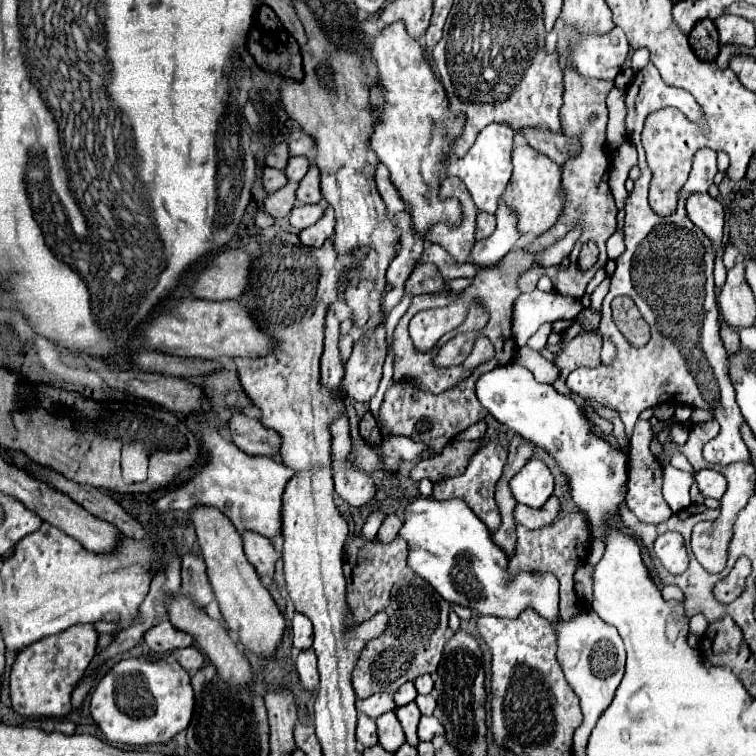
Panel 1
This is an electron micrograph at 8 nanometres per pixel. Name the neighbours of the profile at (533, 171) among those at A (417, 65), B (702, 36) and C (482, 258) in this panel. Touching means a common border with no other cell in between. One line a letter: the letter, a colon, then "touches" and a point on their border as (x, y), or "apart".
A: apart
B: apart
C: touches (517, 215)

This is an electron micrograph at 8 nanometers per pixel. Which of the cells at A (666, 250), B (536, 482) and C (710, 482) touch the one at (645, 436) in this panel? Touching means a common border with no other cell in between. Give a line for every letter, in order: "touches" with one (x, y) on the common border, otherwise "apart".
A: touches (633, 428)
B: apart
C: apart

